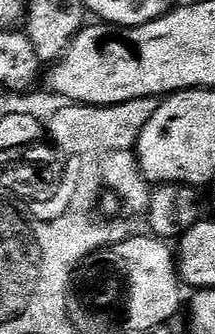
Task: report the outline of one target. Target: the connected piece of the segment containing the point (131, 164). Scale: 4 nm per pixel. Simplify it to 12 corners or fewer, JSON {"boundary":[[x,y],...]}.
{"boundary":[[158,100],[62,104],[47,123],[81,191],[142,214],[139,133]]}

